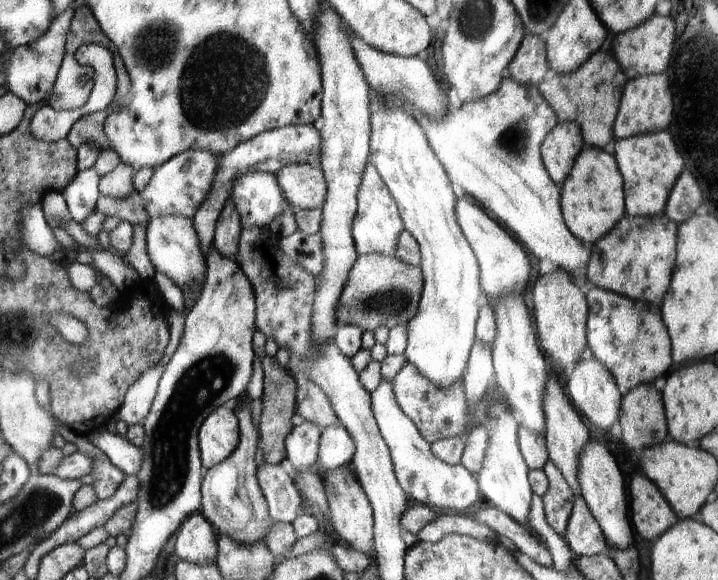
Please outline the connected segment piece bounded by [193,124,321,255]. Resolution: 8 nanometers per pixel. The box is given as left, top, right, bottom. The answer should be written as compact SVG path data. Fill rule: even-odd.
M317 124L304 125L288 125L274 130L264 131L254 136L252 140L240 142L234 150L220 156L220 166L216 170L212 188L206 196L206 200L202 202L200 208L193 216L194 230L196 236L200 240L200 248L206 255L213 246L213 238L216 228L216 222L220 216L224 204L230 199L232 192L232 184L240 174L246 174L248 170L256 170L256 172L276 173L287 164L310 164L316 168L320 165L320 132Z

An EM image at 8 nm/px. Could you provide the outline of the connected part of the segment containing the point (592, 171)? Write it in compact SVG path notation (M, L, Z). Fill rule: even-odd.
M584 146L561 188L560 204L566 226L587 247L606 236L624 218L624 180L610 148Z

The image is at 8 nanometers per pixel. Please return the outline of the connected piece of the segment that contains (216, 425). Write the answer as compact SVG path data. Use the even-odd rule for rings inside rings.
M220 406L202 422L198 432L201 463L212 468L236 450L240 433L238 419L232 408Z

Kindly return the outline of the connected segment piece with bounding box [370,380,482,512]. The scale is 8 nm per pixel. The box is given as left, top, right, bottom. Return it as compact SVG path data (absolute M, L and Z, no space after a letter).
M381 380L378 388L370 394L372 412L378 424L380 434L386 441L393 462L396 480L409 499L431 506L433 509L462 511L482 498L474 474L468 472L462 463L446 464L442 462L431 449L431 444L424 440L416 425L402 410L394 398L392 383Z

